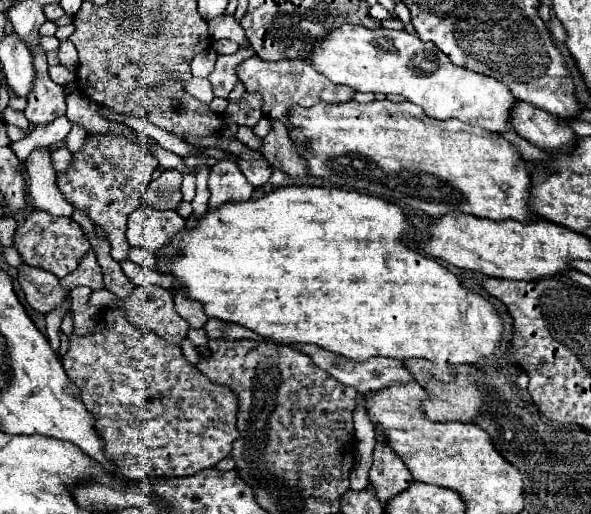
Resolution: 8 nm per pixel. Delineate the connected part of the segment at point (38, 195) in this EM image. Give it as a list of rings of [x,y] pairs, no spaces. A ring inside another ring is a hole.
[[[37,147],[25,161],[29,175],[29,203],[51,215],[69,217],[73,207],[63,199],[55,183],[55,169],[51,165],[49,147]]]

